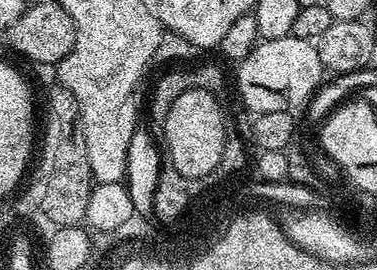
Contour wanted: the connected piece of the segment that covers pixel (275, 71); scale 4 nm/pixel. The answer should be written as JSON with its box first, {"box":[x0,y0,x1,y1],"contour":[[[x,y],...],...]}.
{"box":[237,34,325,113],"contour":[[[292,34],[257,42],[237,68],[239,95],[251,113],[294,112],[295,107],[310,101],[311,94],[325,78],[318,46],[310,39],[299,39]]]}

